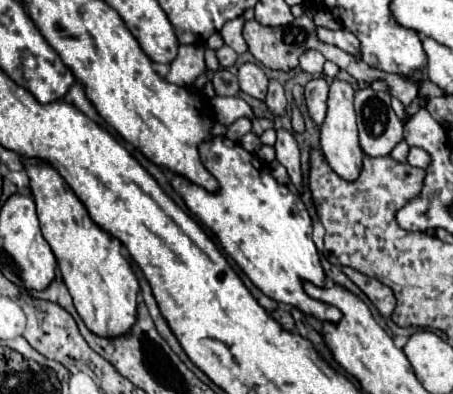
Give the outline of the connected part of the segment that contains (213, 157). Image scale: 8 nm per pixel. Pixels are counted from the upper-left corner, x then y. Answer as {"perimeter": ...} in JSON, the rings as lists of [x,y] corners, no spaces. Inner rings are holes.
{"perimeter":[[[215,136],[199,146],[205,168],[217,178],[219,190],[215,194],[175,176],[173,188],[181,194],[187,208],[219,238],[223,250],[247,274],[247,278],[275,302],[299,308],[301,312],[329,324],[341,320],[335,306],[307,296],[303,284],[311,282],[319,288],[325,286],[325,272],[317,248],[311,240],[311,216],[297,194],[279,184],[259,158],[241,148],[225,136]]]}

